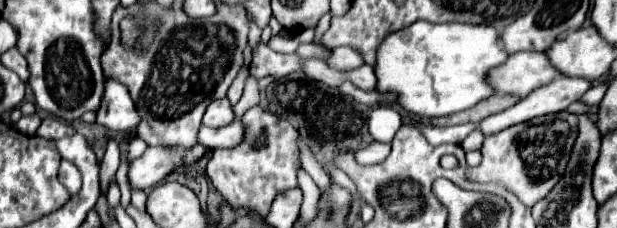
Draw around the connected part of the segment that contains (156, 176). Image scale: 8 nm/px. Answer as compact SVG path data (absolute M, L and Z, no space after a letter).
M196 144L192 148L184 146L148 148L144 156L140 156L130 166L130 188L140 188L140 190L152 188L160 184L170 172L196 164L206 152L210 152L210 148L202 144Z

